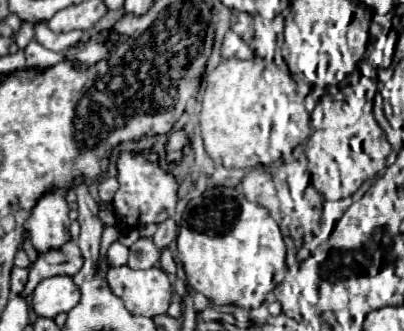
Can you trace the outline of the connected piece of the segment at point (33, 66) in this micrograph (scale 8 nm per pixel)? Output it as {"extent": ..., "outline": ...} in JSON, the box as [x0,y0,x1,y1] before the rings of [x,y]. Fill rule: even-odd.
{"extent":[25,38,63,70],"outline":[[[35,38],[27,44],[25,48],[25,68],[29,70],[45,70],[45,68],[51,68],[55,64],[59,64],[63,60],[63,54],[57,54],[57,52],[51,52],[47,50],[45,46],[41,46]]]}

